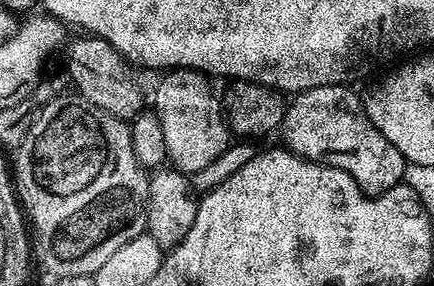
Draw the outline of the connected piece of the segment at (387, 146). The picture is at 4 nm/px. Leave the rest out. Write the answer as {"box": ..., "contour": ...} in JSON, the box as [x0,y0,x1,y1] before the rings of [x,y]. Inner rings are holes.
{"box":[283,84,406,192],"contour":[[[344,84],[319,86],[318,88],[302,90],[295,95],[287,103],[284,112],[283,145],[299,158],[308,158],[312,162],[321,162],[324,166],[345,170],[365,191],[383,192],[401,185],[404,182],[406,159],[402,152],[367,118],[365,103],[362,101],[361,95],[358,96],[354,91],[348,89],[352,88]]]}

